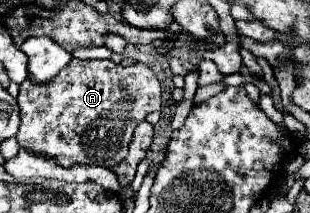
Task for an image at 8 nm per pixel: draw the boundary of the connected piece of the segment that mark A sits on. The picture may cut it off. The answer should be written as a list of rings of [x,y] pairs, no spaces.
[[[73,58],[49,84],[35,86],[25,80],[19,86],[19,108],[21,108],[21,128],[17,140],[21,148],[29,148],[37,154],[53,158],[57,164],[69,168],[73,164],[95,164],[95,166],[117,166],[133,136],[133,130],[147,114],[162,109],[161,85],[155,72],[145,64],[121,66],[113,60],[79,60]]]

